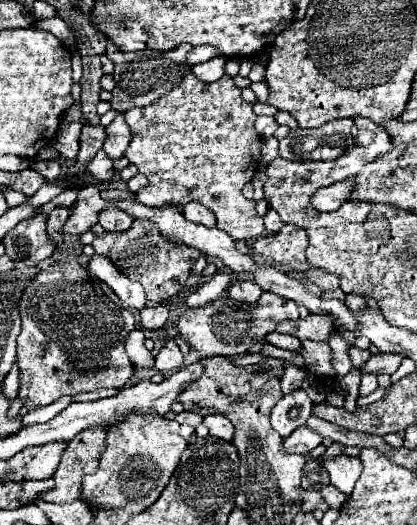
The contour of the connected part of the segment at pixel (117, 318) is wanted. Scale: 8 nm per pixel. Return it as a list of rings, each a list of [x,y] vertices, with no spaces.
[[[73,258],[57,262],[47,270],[41,270],[37,278],[25,288],[21,296],[21,334],[17,336],[17,364],[19,364],[19,398],[27,410],[35,410],[55,402],[57,398],[99,388],[125,388],[133,364],[129,362],[123,344],[131,330],[135,330],[135,318],[131,310],[117,306],[99,286],[91,280],[87,270]]]

